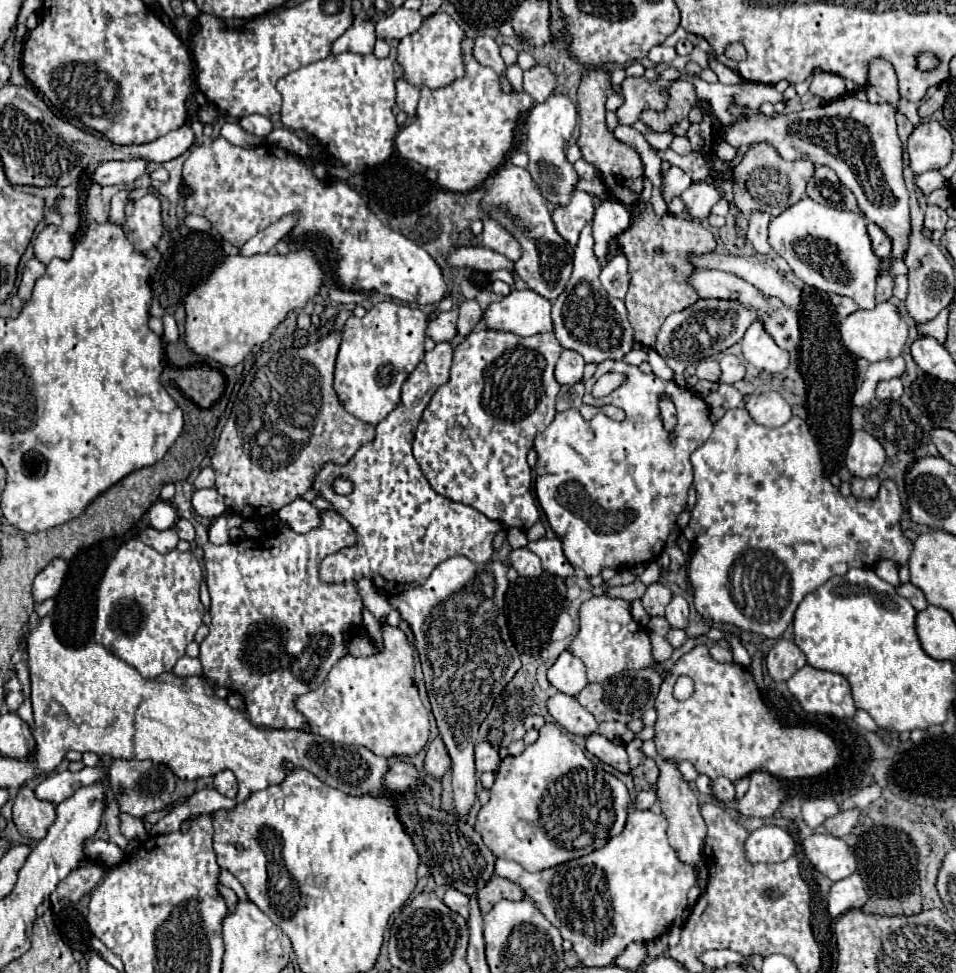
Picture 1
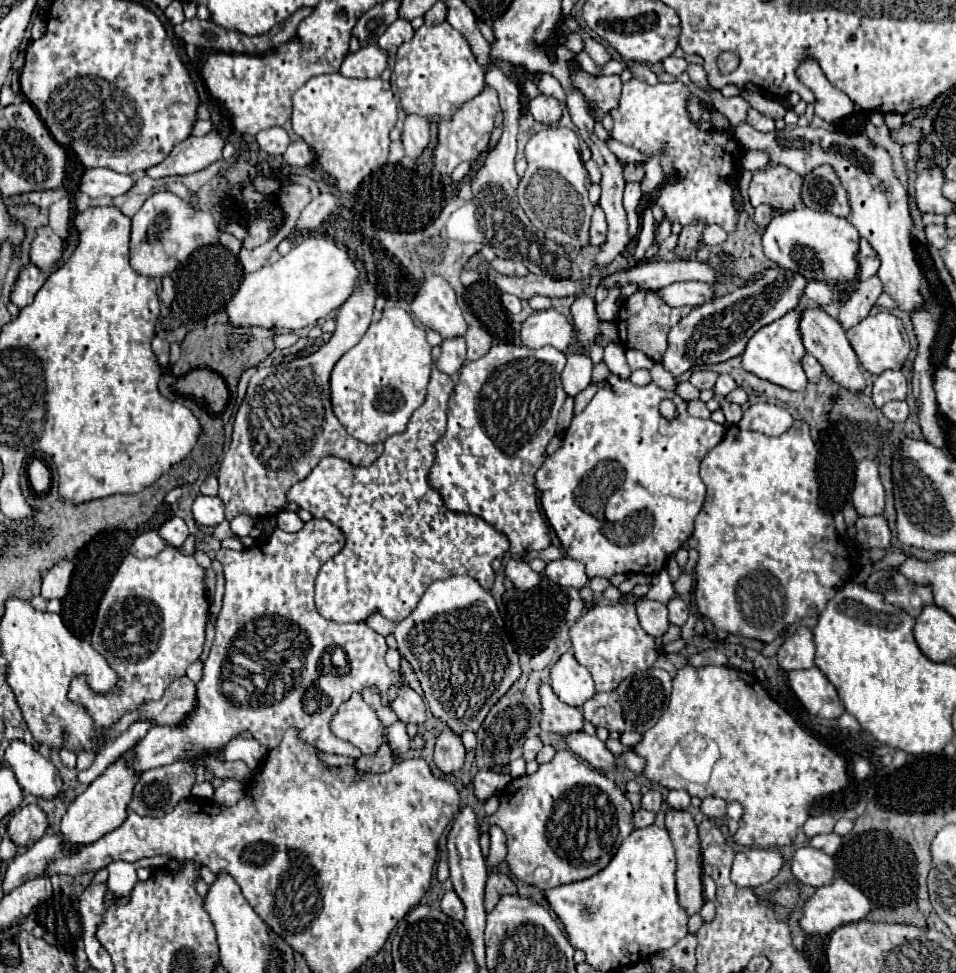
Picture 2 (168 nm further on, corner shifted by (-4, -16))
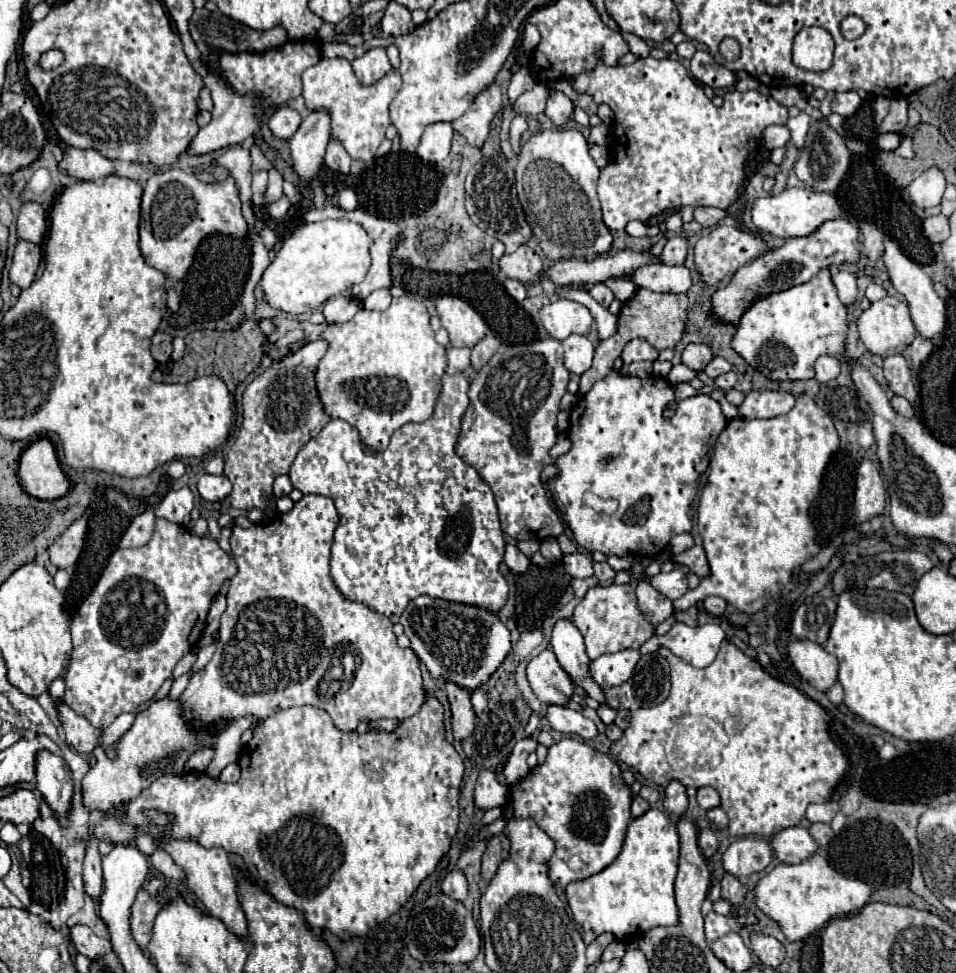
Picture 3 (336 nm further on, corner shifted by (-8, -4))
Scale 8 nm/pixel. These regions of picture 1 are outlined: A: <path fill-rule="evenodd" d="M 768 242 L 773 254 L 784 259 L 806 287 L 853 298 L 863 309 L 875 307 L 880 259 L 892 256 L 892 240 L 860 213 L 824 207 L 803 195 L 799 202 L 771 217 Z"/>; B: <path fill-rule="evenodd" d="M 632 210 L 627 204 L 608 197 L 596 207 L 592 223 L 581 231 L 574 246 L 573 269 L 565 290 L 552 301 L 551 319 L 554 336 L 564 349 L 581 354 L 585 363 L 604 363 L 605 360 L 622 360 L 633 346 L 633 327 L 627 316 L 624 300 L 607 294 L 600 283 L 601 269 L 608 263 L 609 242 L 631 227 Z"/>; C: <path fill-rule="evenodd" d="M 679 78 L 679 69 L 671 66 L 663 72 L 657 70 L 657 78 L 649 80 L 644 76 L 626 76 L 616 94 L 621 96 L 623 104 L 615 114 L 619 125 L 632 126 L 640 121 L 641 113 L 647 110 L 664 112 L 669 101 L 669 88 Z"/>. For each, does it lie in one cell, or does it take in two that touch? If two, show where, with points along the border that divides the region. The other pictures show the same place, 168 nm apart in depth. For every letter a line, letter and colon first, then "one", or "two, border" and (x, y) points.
A: two, border (868, 221), (866, 223), (868, 238), (872, 250), (880, 258)
B: two, border (591, 224), (592, 252), (596, 257), (597, 263), (602, 268)
C: one

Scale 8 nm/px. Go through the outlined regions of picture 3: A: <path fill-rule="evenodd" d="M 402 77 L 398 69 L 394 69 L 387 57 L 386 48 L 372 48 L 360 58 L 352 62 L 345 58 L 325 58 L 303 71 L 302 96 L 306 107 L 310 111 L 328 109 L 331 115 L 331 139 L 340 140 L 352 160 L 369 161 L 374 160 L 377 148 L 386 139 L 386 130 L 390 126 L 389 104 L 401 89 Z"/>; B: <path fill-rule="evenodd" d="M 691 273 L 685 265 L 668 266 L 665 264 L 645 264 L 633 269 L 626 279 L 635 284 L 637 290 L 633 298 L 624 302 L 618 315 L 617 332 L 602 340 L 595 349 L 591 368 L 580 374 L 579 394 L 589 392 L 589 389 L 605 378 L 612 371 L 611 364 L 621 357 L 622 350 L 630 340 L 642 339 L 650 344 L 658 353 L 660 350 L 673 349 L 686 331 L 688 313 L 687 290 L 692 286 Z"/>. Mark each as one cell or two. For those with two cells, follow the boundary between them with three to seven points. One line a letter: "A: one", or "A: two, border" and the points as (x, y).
A: two, border (351, 62), (350, 64), (356, 79), (363, 85), (375, 83), (391, 69), (394, 69)
B: two, border (637, 289), (643, 287), (658, 292), (685, 293)

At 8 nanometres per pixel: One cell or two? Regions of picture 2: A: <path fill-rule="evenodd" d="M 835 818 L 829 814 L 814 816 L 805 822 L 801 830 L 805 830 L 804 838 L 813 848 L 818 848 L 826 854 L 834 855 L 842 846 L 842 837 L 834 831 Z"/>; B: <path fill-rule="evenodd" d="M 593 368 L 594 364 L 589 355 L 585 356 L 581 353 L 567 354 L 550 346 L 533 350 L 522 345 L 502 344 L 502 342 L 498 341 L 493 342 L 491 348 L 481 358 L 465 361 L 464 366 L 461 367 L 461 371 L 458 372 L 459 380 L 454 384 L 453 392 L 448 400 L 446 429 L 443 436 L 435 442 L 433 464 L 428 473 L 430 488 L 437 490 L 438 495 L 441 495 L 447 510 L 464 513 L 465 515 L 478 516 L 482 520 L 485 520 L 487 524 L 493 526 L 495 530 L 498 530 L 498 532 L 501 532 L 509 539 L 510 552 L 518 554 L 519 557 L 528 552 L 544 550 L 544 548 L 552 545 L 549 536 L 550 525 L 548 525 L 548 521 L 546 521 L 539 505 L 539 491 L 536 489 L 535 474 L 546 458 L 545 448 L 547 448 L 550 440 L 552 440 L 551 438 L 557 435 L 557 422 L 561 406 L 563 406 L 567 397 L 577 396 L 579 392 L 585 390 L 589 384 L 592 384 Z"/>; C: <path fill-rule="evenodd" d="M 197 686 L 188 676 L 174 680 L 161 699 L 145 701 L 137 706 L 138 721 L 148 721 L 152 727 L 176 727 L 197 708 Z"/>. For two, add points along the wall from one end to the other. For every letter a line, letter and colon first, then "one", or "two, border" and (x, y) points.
A: two, border (834, 831), (820, 833), (807, 840)
B: two, border (567, 354), (559, 379), (562, 389), (568, 396)
C: one

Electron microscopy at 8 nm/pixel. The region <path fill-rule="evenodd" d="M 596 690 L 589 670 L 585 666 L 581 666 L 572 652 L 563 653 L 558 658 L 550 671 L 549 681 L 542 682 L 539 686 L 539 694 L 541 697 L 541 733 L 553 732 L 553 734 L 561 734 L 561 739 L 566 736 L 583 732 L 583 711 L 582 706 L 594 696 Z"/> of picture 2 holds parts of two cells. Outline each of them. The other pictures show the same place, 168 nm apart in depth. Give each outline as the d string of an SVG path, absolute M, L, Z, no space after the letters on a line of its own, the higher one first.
M570 651L563 653L552 666L549 683L561 702L579 709L596 693L589 670Z
M549 681L542 682L539 686L539 694L541 697L541 733L553 732L553 734L561 734L561 739L566 736L583 732L583 711L582 709L569 706L565 702L561 702Z

